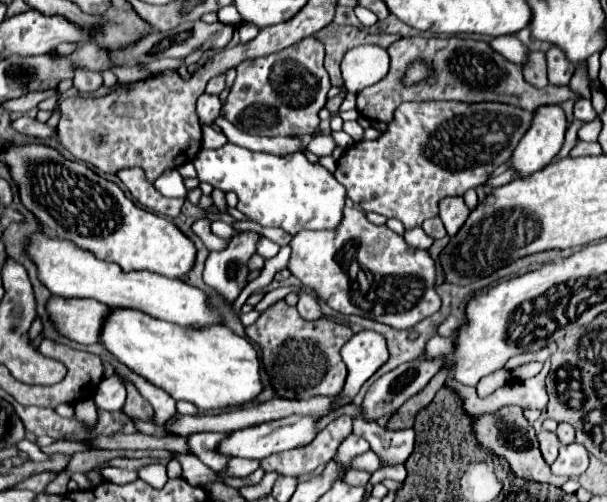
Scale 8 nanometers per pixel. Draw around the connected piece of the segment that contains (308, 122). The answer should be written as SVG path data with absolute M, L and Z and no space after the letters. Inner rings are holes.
M308 36L300 40L298 44L284 48L276 54L246 60L236 68L236 82L228 94L226 106L222 108L226 112L226 118L240 128L242 132L256 134L256 136L302 136L302 134L314 134L318 128L318 112L326 106L330 90L328 72L324 68L324 44L316 40L314 36Z

